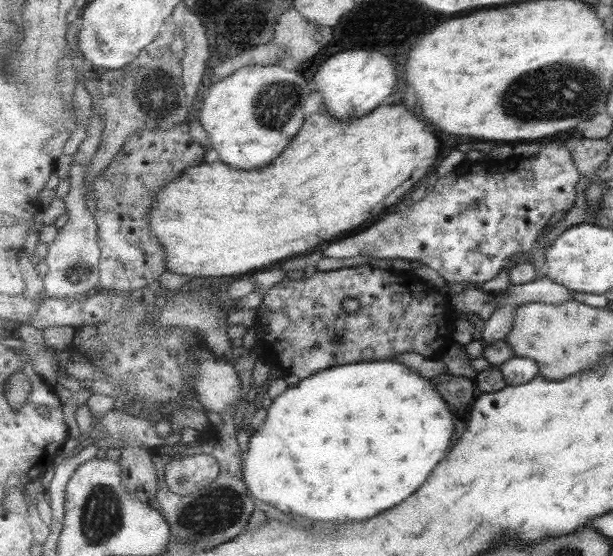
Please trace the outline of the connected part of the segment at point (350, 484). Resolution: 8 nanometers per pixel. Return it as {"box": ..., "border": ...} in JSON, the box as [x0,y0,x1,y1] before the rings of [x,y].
{"box":[244,361,457,523],"border":[[[370,361],[367,363],[351,363],[339,367],[331,367],[322,370],[313,378],[303,380],[297,387],[289,387],[283,395],[274,400],[273,405],[268,409],[268,416],[263,425],[250,437],[249,451],[244,455],[244,476],[251,494],[268,503],[283,509],[285,513],[293,511],[293,515],[303,515],[315,521],[333,521],[333,523],[349,523],[349,521],[365,521],[373,519],[399,503],[403,503],[407,497],[417,493],[435,467],[447,457],[453,437],[457,433],[457,421],[455,421],[455,410],[442,396],[432,379],[427,379],[411,371],[407,365],[389,361]]]}

